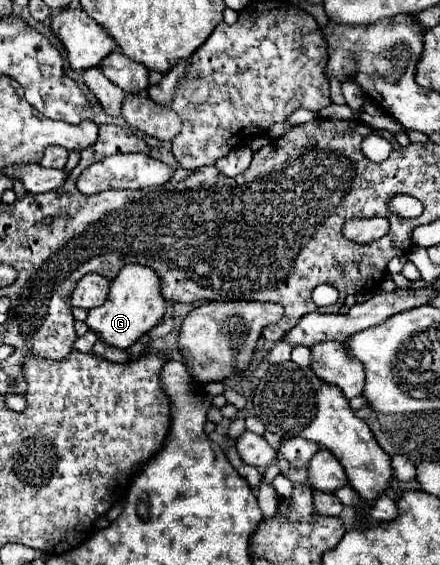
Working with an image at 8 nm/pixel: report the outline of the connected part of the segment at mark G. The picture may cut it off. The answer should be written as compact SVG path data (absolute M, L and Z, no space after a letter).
M126 265L118 277L110 283L108 299L102 307L88 311L86 325L98 335L98 339L110 347L128 349L140 337L144 337L154 325L162 321L166 313L166 301L160 295L160 279L156 271L142 265Z

